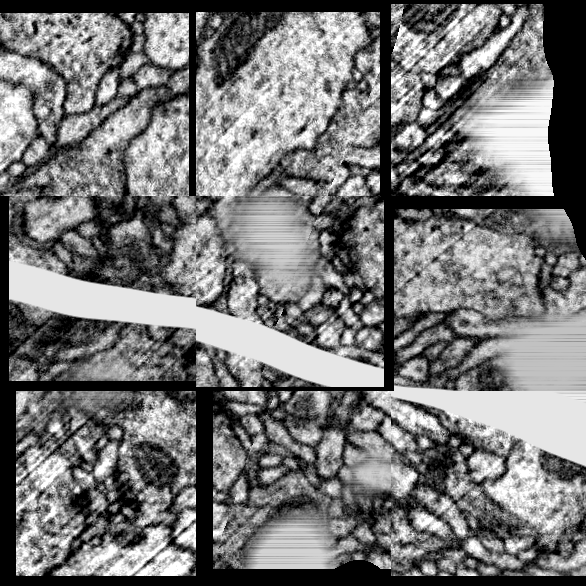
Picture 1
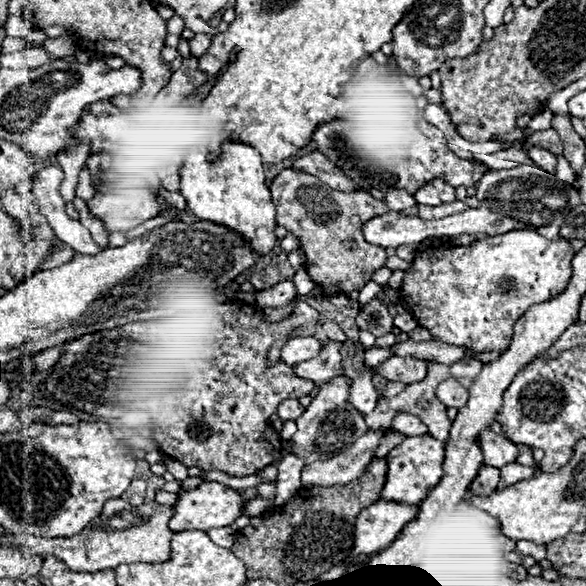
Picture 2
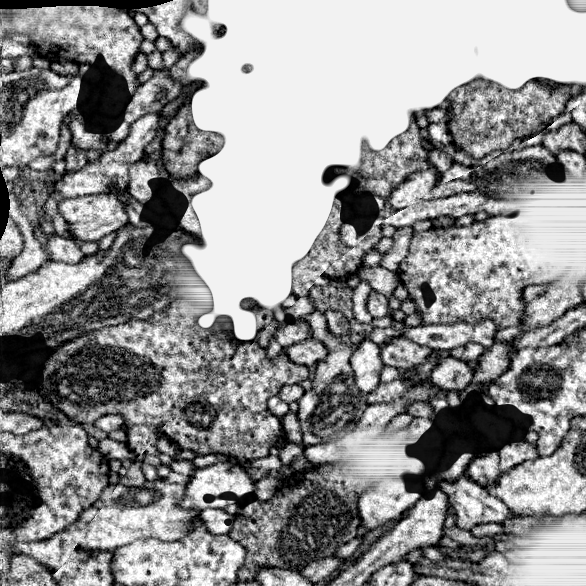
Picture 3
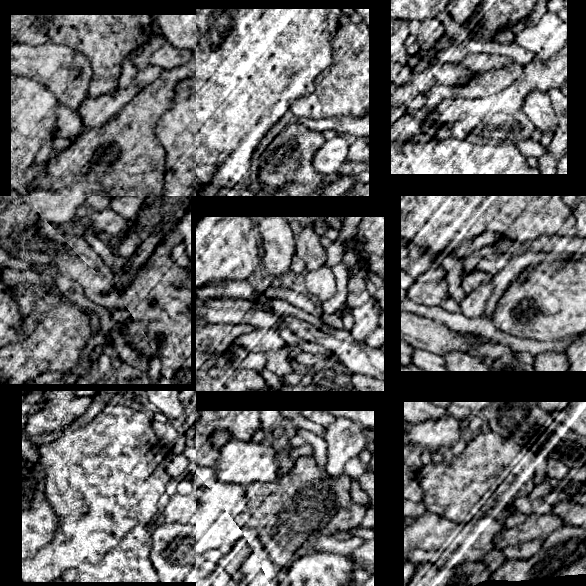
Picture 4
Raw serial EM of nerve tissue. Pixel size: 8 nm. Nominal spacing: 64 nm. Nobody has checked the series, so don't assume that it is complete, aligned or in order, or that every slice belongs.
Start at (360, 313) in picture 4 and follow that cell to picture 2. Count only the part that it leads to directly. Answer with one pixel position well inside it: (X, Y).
(363, 396)

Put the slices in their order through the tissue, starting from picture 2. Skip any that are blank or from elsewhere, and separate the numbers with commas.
2, 3, 1, 4

